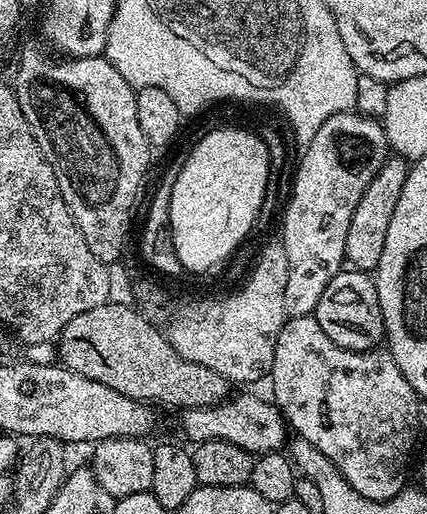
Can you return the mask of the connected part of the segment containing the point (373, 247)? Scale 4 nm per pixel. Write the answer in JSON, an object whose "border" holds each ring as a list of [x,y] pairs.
{"border":[[[396,154],[388,155],[381,170],[377,170],[373,182],[365,186],[365,194],[361,194],[357,210],[353,210],[353,222],[349,222],[349,234],[345,234],[343,259],[354,271],[371,274],[379,267],[381,250],[385,250],[385,234],[389,234],[389,218],[393,218],[397,198],[401,198],[408,167],[408,161],[403,157]]]}

